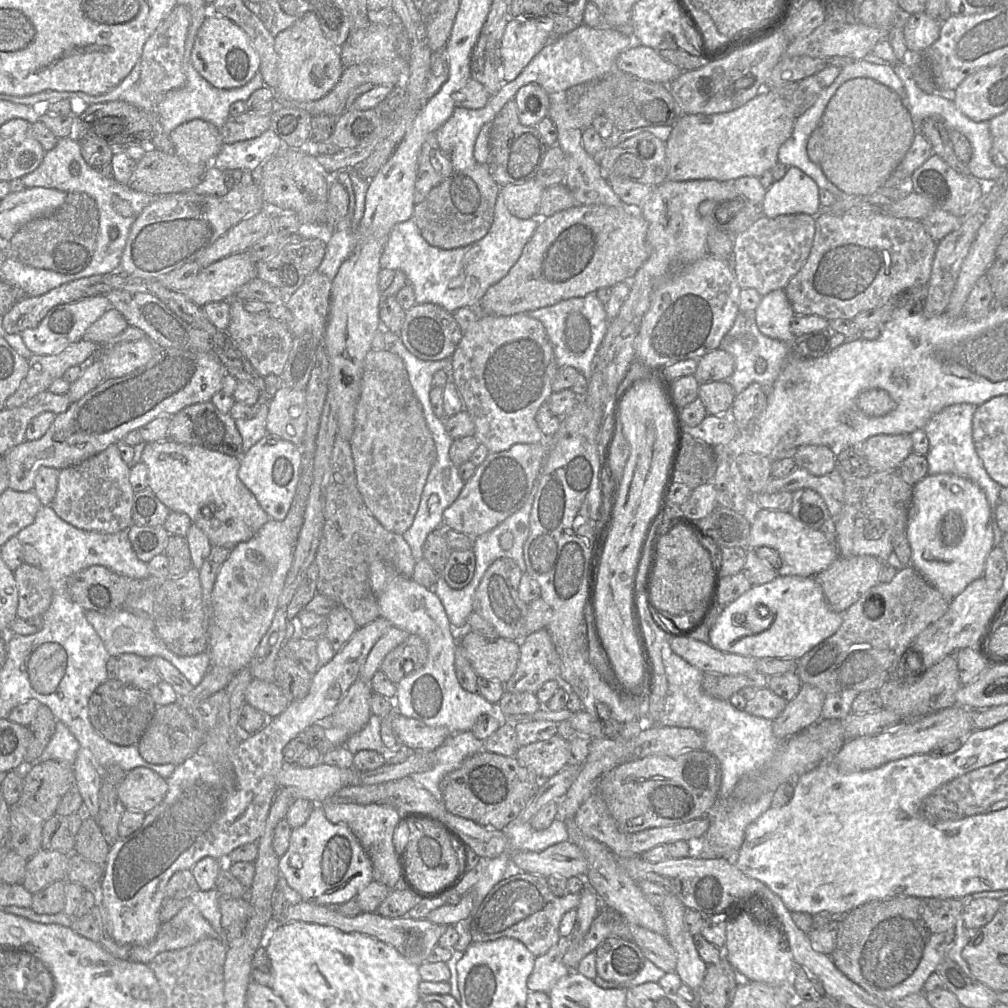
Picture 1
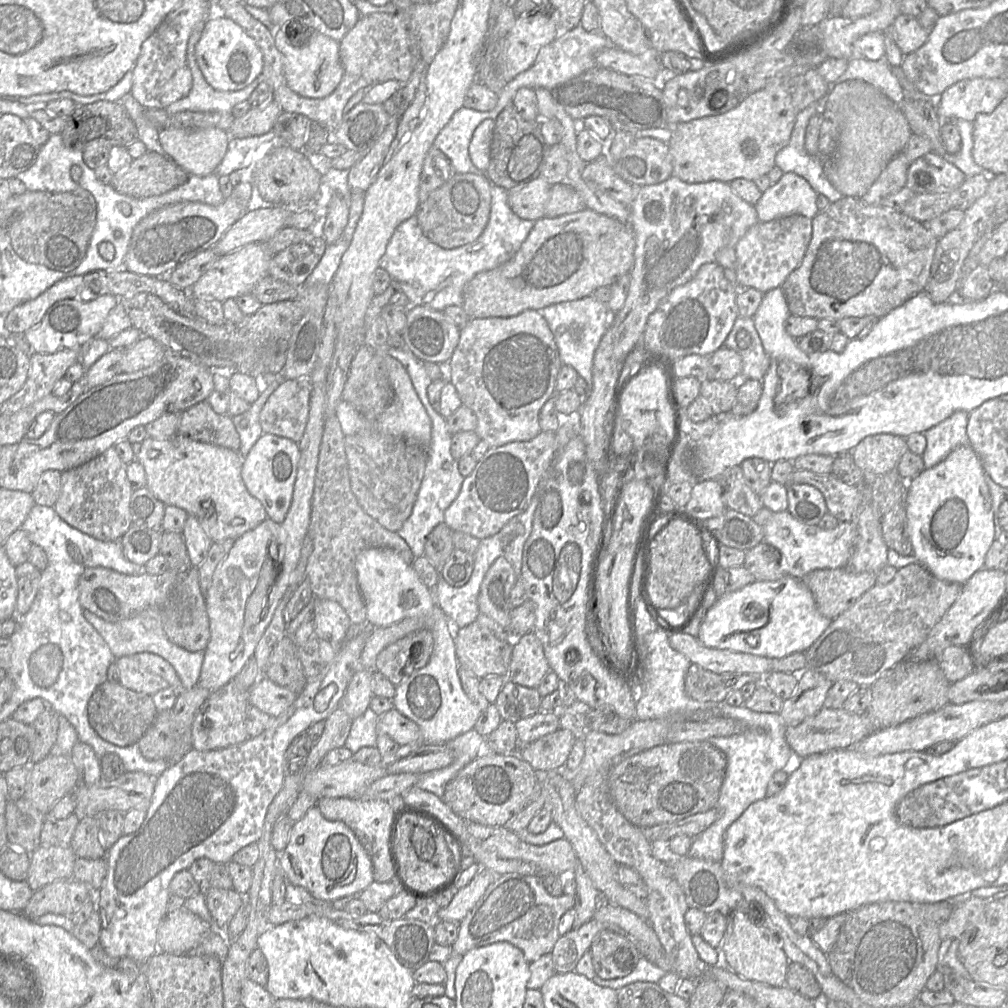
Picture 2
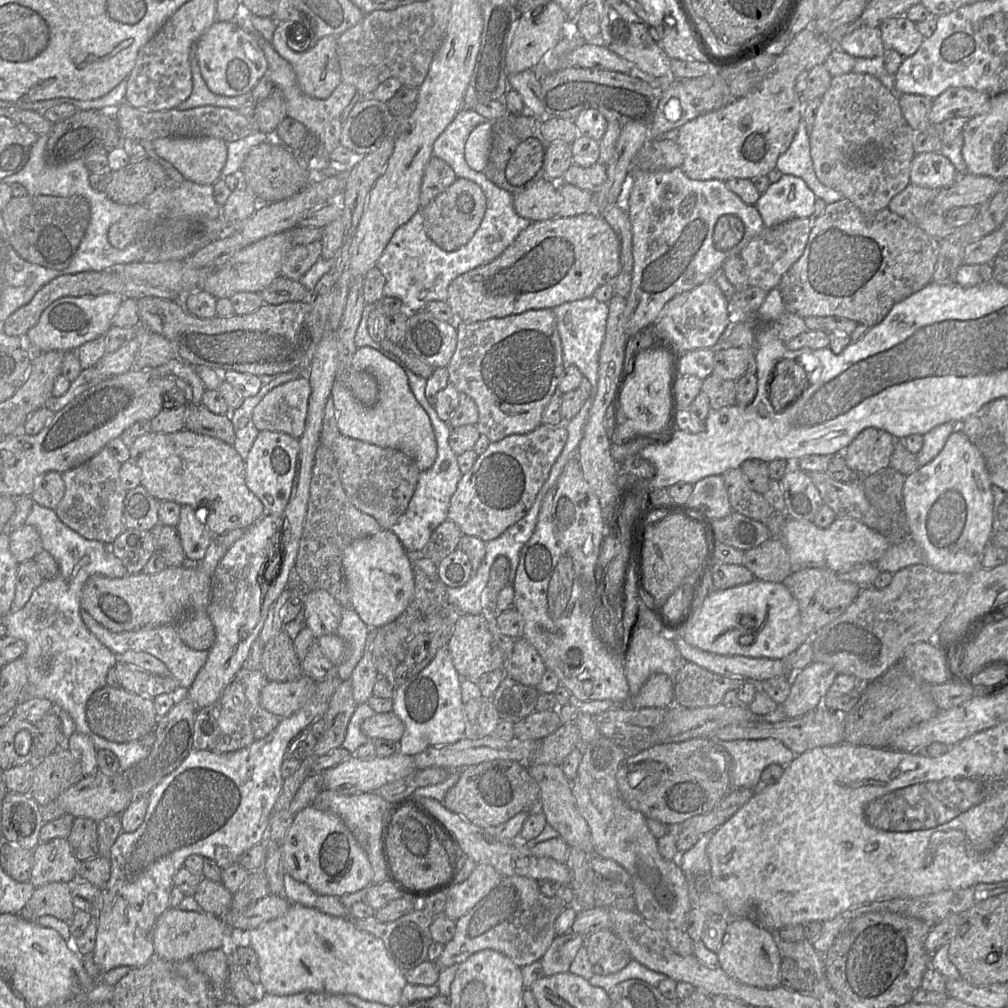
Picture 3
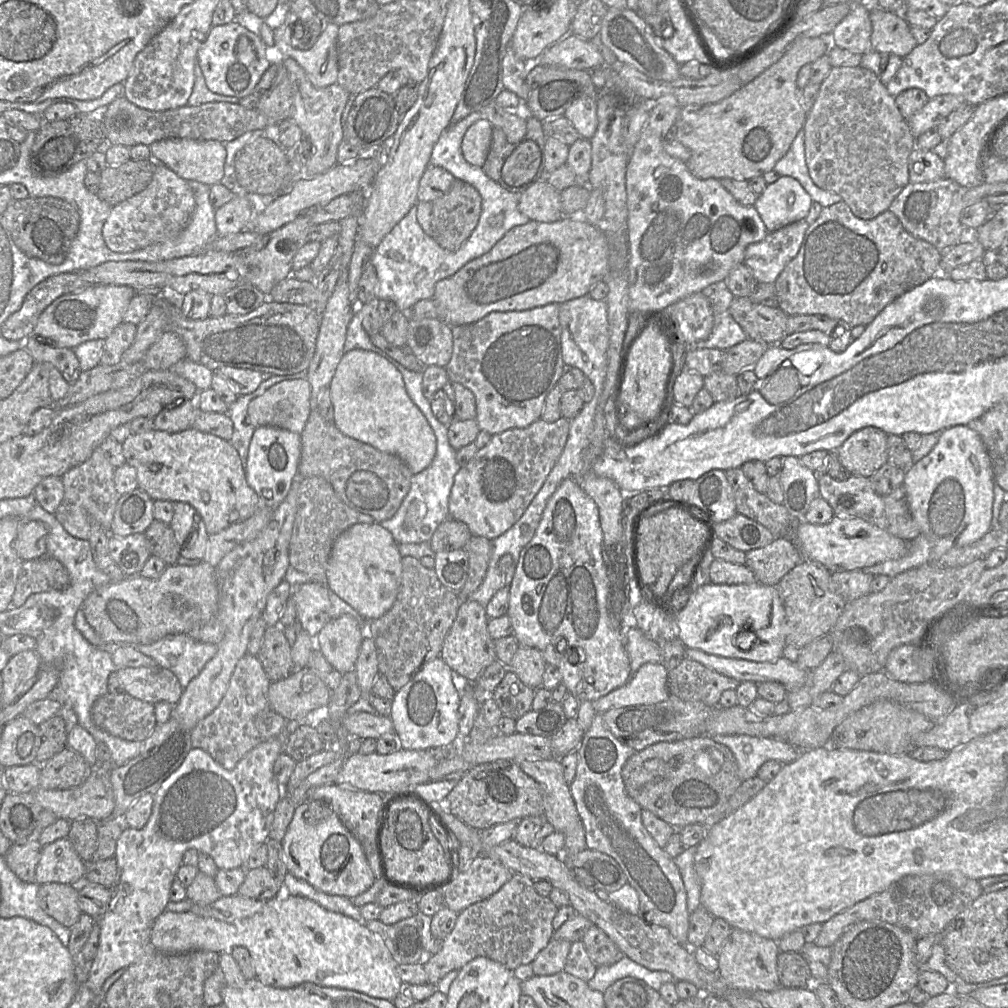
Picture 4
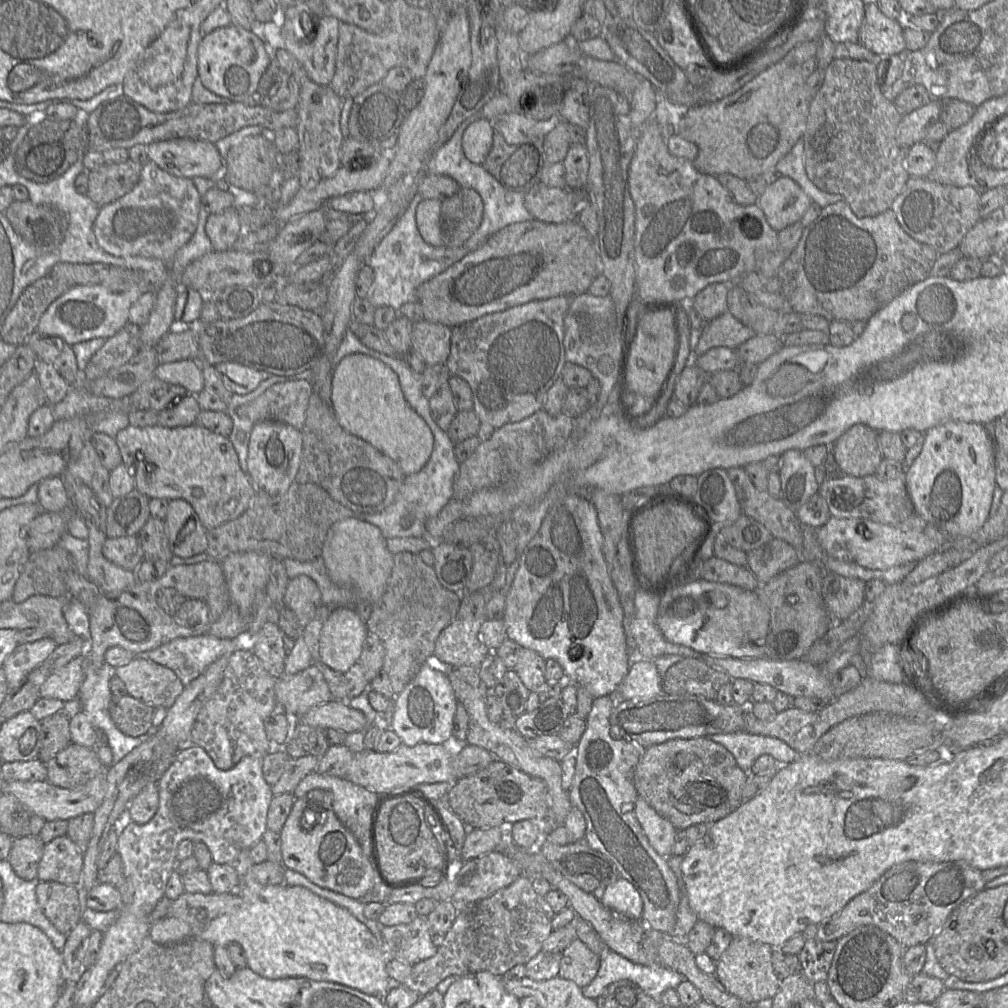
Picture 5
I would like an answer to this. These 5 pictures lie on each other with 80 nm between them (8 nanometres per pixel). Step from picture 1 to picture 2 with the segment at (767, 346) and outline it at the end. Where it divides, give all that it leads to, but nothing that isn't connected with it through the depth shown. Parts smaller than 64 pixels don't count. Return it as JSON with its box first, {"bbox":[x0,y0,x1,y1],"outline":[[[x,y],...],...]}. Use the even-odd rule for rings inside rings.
{"bbox":[723,316,770,381],"outline":[[[738,316],[723,347],[736,351],[742,358],[741,379],[762,381],[770,365],[752,317]]]}

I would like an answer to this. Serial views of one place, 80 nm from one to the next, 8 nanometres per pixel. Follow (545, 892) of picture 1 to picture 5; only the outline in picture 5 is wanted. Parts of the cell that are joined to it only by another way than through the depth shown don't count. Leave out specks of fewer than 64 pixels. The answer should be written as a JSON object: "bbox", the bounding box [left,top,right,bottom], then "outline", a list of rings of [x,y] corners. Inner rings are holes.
{"bbox":[403,875,555,996],"outline":[[[521,875],[509,886],[498,890],[493,895],[470,905],[460,905],[456,919],[446,932],[444,941],[438,947],[437,953],[426,960],[413,965],[411,974],[403,982],[407,988],[425,996],[449,976],[466,976],[469,974],[488,971],[502,977],[514,966],[526,964],[542,949],[543,942],[553,931],[552,919],[555,915],[543,896],[538,895],[531,882],[531,877]]]}

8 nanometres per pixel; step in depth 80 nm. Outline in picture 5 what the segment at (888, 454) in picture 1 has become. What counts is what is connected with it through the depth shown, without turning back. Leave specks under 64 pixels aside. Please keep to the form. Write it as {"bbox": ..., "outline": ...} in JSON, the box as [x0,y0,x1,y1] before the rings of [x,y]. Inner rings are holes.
{"bbox":[830,424,884,477],"outline":[[[864,424],[850,427],[830,446],[830,450],[843,473],[854,477],[875,474],[884,458],[878,432]]]}

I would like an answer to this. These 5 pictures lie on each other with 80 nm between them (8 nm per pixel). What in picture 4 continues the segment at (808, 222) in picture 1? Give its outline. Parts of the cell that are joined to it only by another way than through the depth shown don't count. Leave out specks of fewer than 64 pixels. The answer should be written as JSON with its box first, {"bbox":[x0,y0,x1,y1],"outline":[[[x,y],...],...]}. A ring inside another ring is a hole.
{"bbox":[744,219,809,284],"outline":[[[805,219],[793,222],[778,230],[768,232],[764,239],[747,246],[744,263],[750,268],[758,283],[775,284],[784,267],[797,255],[809,225]]]}

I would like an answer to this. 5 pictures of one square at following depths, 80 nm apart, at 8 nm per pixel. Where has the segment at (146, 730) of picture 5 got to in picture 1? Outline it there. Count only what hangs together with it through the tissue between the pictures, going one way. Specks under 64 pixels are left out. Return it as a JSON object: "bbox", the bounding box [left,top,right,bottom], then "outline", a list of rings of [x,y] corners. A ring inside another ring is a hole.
{"bbox":[88,679,156,746],"outline":[[[110,679],[94,690],[88,702],[89,720],[94,729],[108,741],[120,746],[136,745],[139,742],[155,709],[156,704],[148,692]]]}

